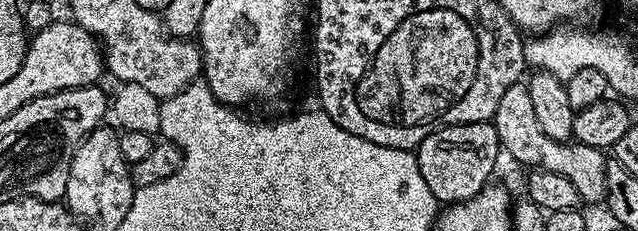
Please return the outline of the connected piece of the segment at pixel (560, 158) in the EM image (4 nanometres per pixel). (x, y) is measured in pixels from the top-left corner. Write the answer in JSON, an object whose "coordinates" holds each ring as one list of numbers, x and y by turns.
{"coordinates":[[517,81,505,91,505,96,501,96,501,104,497,104,493,121,497,128,497,140,506,157,508,154,513,161,531,166,527,168,548,170,557,176,565,176,565,180,573,180,573,186,584,203,602,203,606,199,608,155,597,148,589,148,589,144,574,140,558,142,551,136,545,136,537,121,526,81]]}

